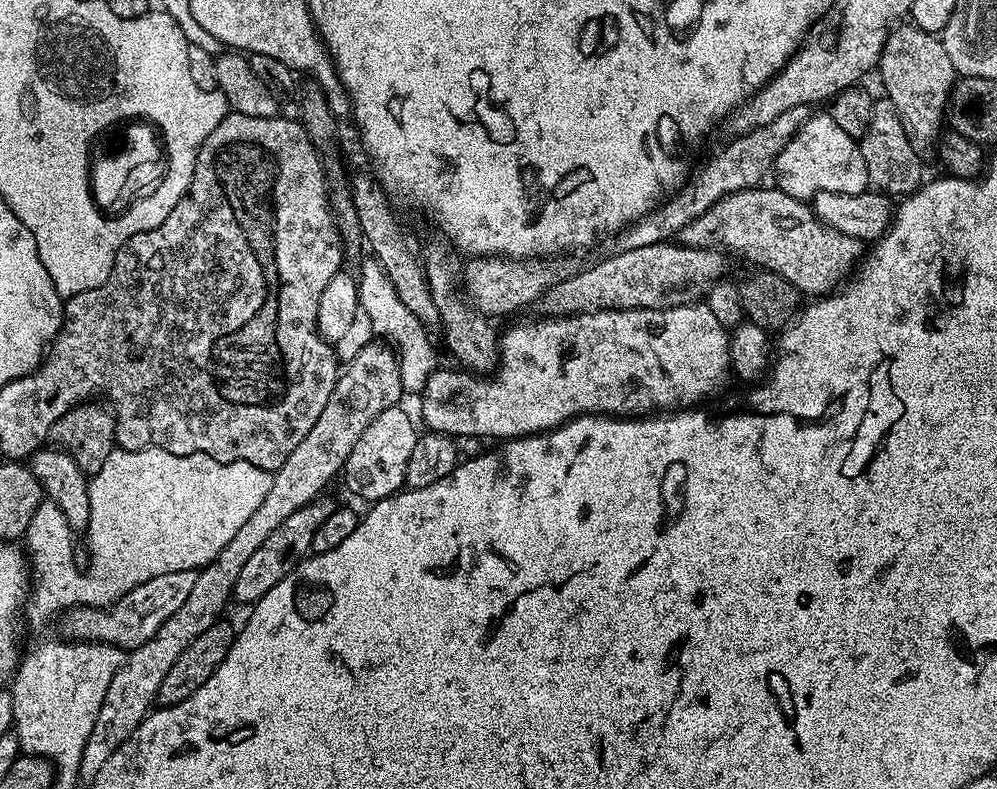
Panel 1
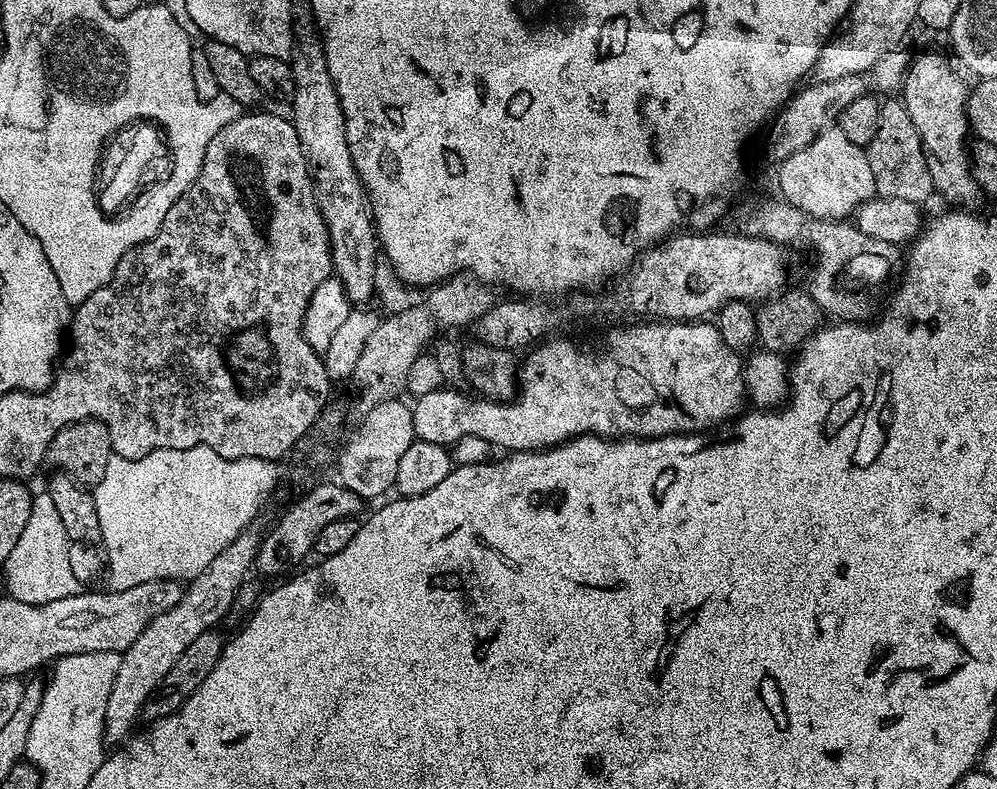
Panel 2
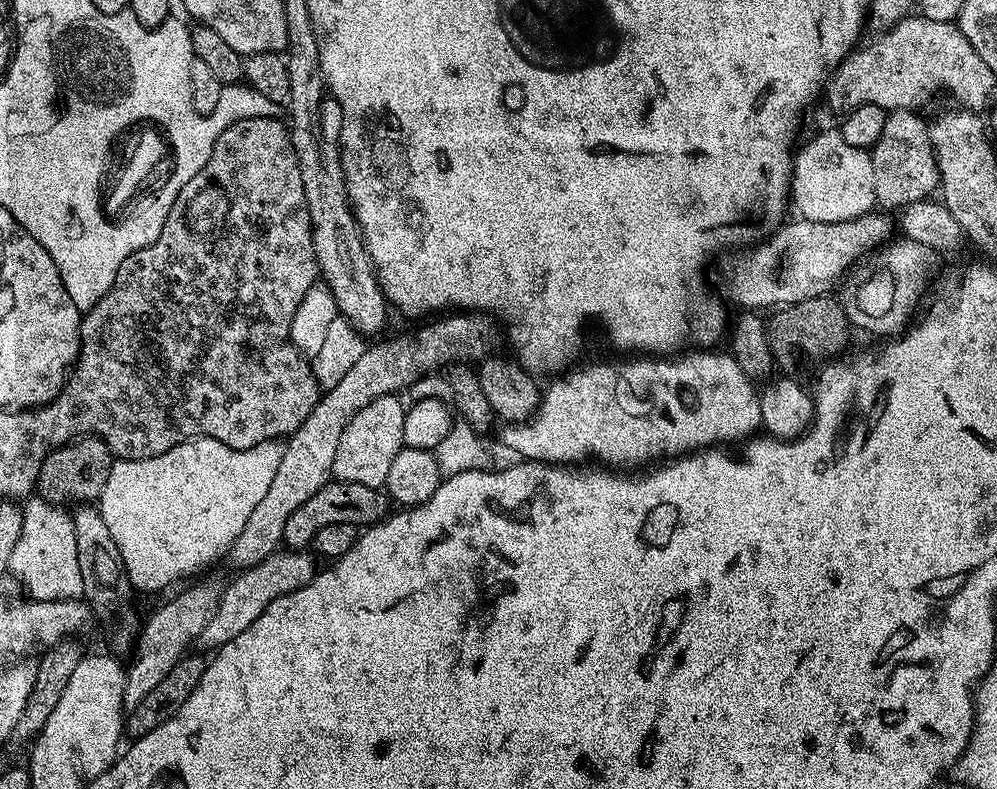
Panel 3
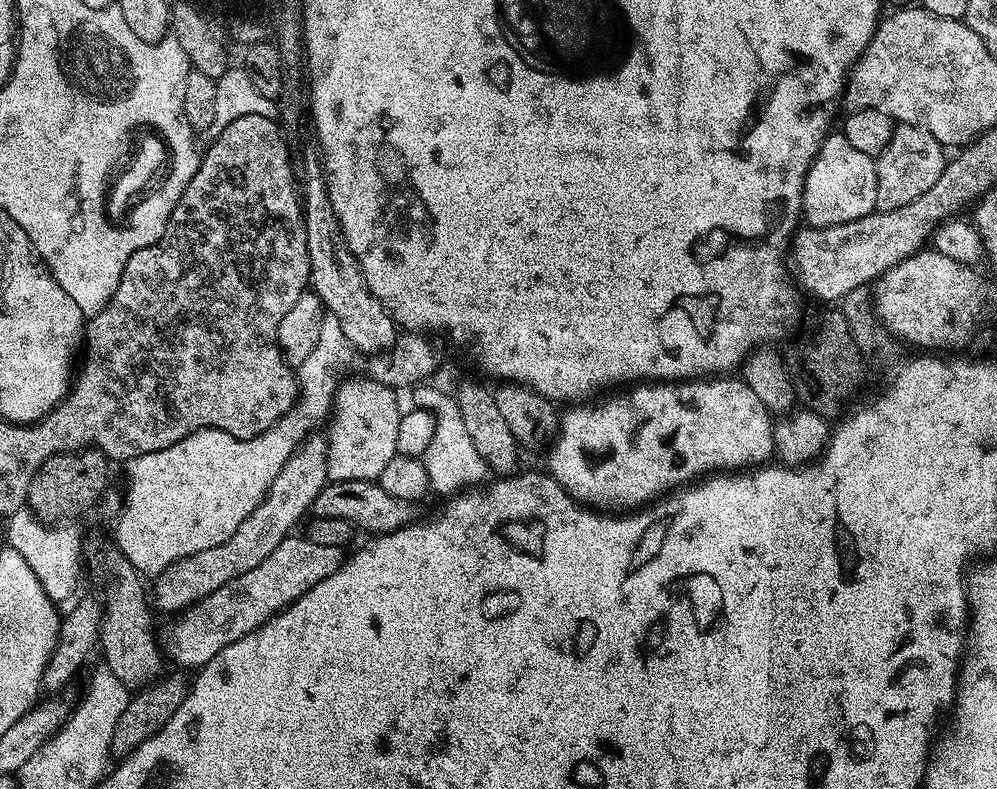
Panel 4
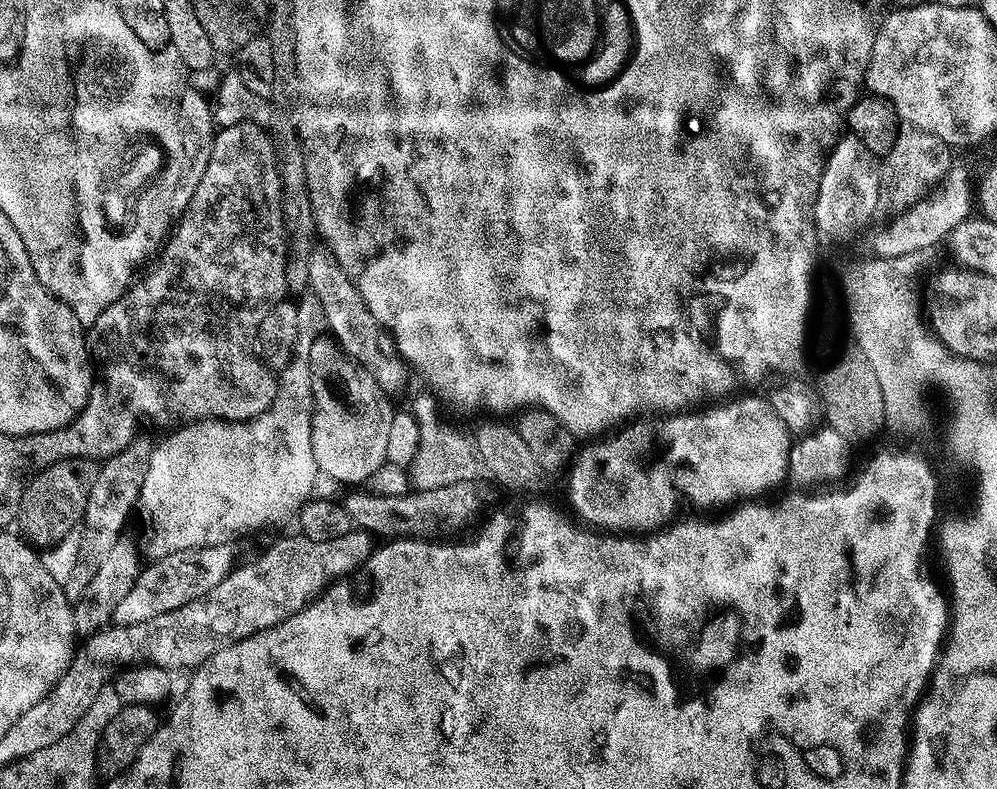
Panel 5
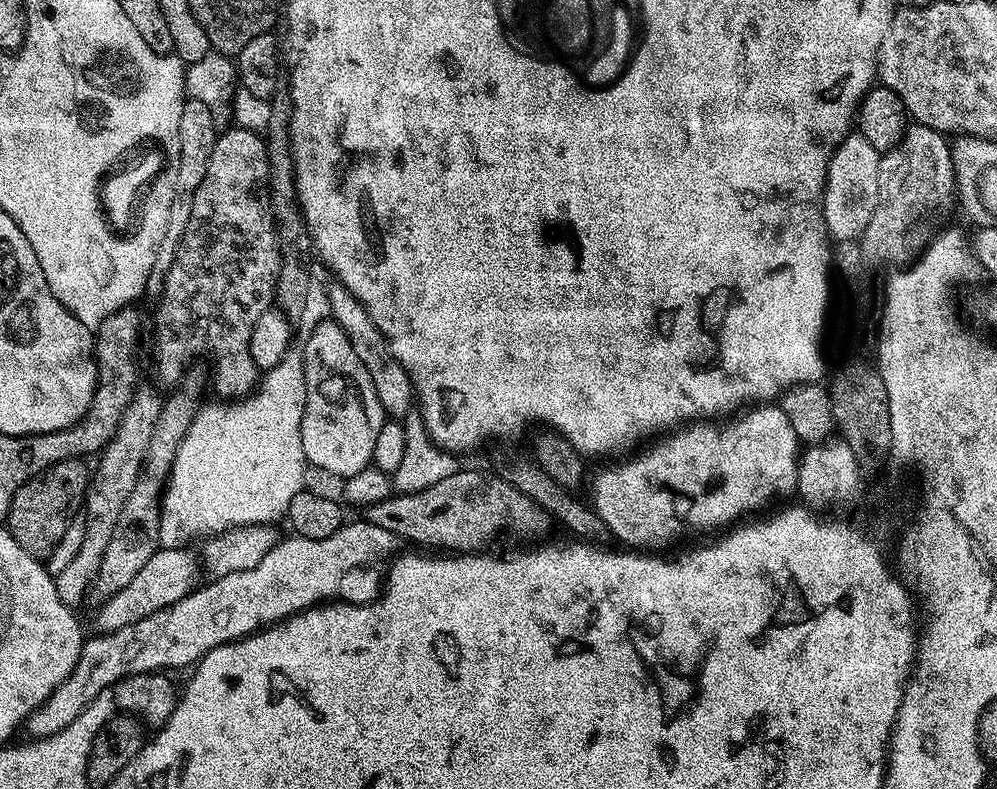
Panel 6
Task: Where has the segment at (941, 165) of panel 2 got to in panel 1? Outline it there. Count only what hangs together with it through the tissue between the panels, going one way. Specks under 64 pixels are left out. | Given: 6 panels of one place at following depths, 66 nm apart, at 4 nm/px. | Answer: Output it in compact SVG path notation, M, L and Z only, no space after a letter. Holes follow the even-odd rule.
M897 26L888 34L880 55L878 73L884 83L883 95L898 110L906 134L912 137L917 149L925 150L937 143L946 124L949 97L958 73L946 54L943 39L933 33L923 32L915 26Z

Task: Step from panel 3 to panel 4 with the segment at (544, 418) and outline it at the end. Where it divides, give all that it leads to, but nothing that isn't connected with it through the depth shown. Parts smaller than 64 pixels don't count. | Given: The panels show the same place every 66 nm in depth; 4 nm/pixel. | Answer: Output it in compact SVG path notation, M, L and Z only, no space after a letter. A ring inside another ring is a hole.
M717 374L711 378L697 378L681 380L679 382L640 382L627 390L620 390L617 396L608 396L601 404L592 402L576 402L559 417L558 435L551 441L552 449L548 452L547 471L563 486L568 493L585 506L597 510L635 510L649 502L681 487L691 485L709 474L720 474L725 470L748 470L753 466L760 466L773 455L772 425L773 417L754 390L743 378L732 374Z

